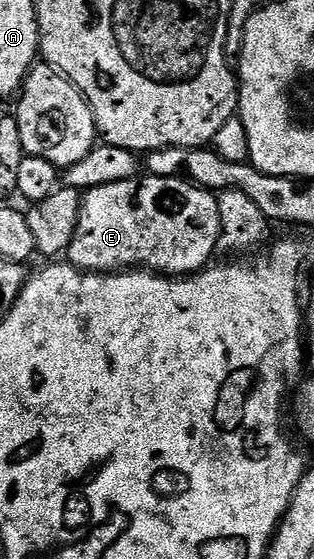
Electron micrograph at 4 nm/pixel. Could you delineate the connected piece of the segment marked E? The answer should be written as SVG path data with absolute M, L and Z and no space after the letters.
M136 176L117 184L101 184L101 188L83 194L83 210L65 258L70 265L88 274L113 274L128 268L146 268L164 276L198 274L217 254L220 232L219 199L212 191L180 177Z

